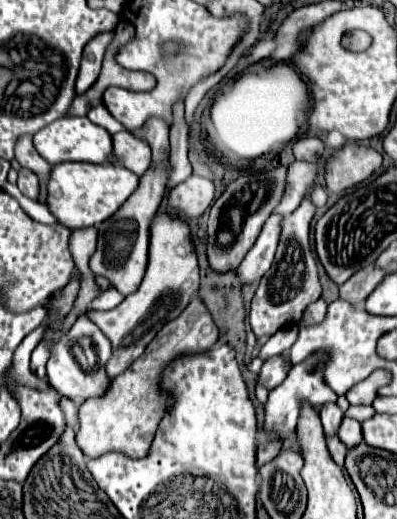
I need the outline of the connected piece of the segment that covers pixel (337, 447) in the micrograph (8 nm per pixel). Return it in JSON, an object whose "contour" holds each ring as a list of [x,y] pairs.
{"contour":[[[327,436],[327,448],[329,448],[333,460],[335,460],[339,466],[343,466],[343,458],[345,458],[347,448],[345,448],[345,444],[339,440],[339,436],[333,436],[333,438]]]}

